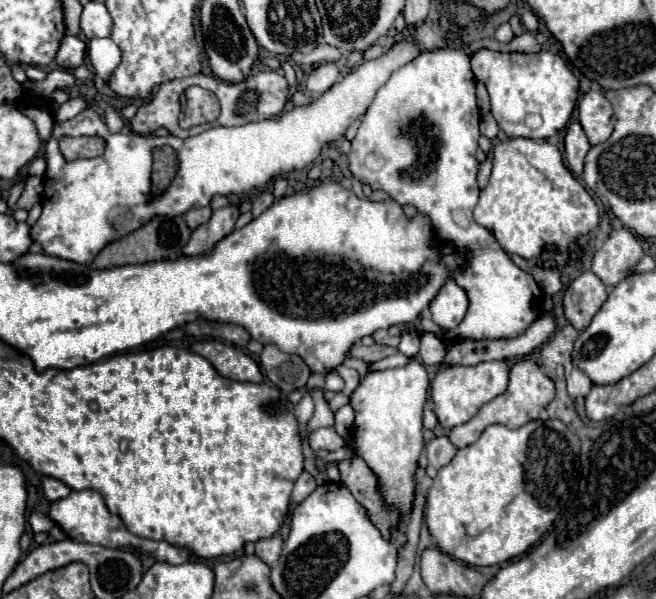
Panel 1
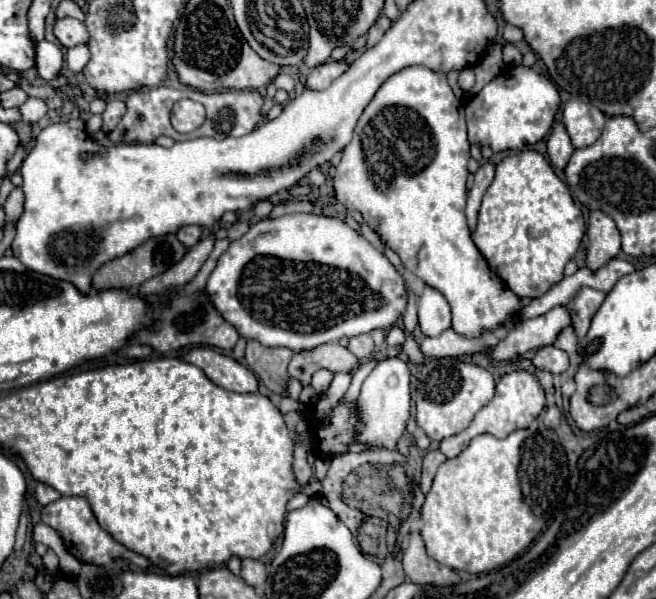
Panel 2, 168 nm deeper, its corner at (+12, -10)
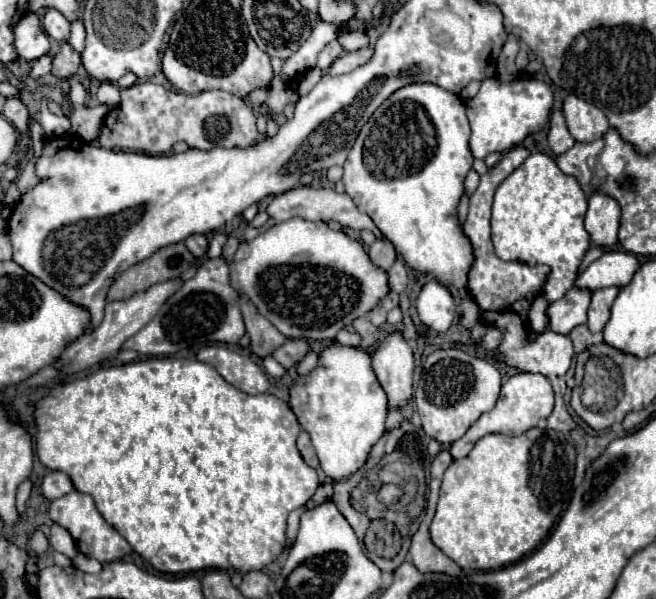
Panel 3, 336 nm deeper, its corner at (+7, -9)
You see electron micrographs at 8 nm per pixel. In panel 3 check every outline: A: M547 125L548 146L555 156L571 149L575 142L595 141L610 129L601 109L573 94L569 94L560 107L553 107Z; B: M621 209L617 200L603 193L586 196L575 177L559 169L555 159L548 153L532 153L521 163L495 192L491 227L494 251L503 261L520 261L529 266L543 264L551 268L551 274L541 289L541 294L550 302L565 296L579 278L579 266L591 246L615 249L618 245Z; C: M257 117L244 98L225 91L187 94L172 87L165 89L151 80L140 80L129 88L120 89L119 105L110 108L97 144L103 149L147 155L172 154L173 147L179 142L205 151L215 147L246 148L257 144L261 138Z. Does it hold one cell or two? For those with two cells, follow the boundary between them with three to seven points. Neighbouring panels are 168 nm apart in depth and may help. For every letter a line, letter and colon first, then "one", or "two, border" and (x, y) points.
A: two, border (560, 106), (568, 132), (576, 141)
B: two, border (588, 196), (583, 226), (589, 236), (591, 245)
C: one

